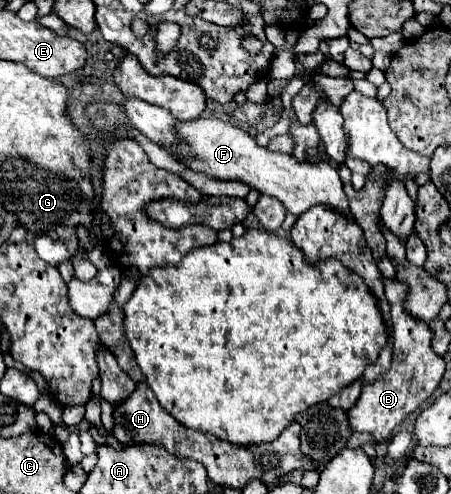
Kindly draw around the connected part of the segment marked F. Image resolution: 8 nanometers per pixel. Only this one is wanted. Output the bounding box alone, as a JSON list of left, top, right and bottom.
[166,118,348,214]

